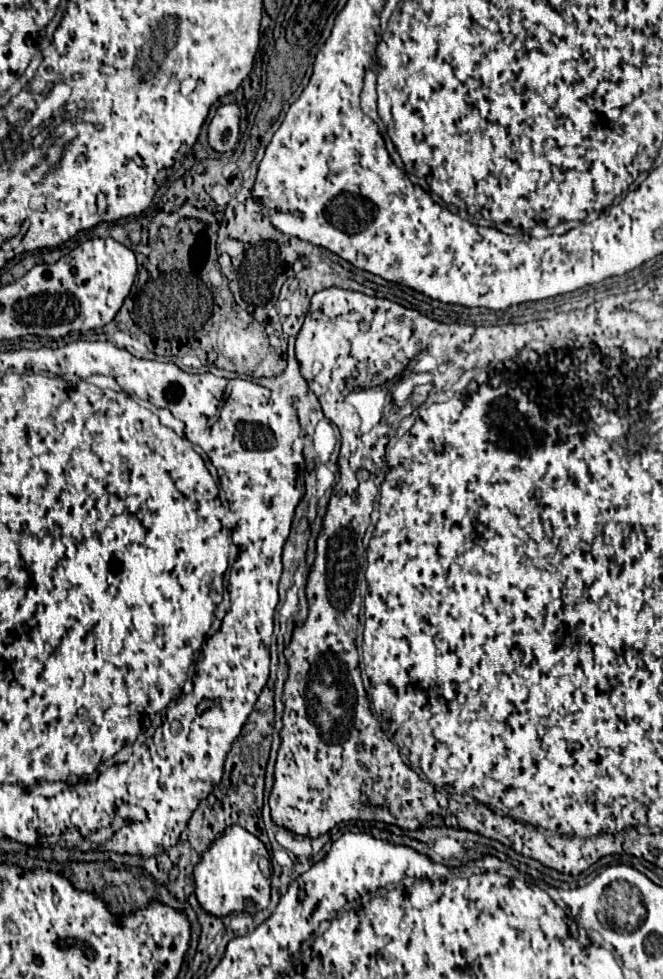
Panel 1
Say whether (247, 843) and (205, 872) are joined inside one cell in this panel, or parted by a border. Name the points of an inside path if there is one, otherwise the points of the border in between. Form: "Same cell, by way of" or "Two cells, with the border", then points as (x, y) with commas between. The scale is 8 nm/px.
Same cell, by way of (229, 848), (211, 878)

